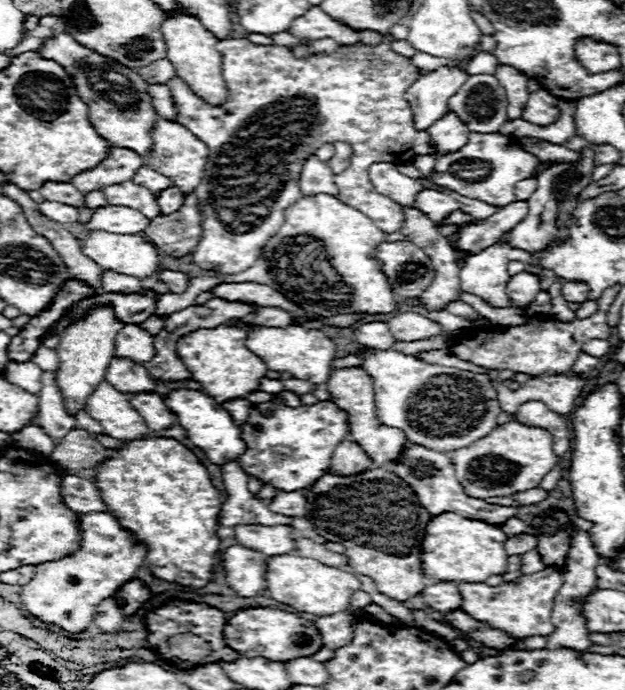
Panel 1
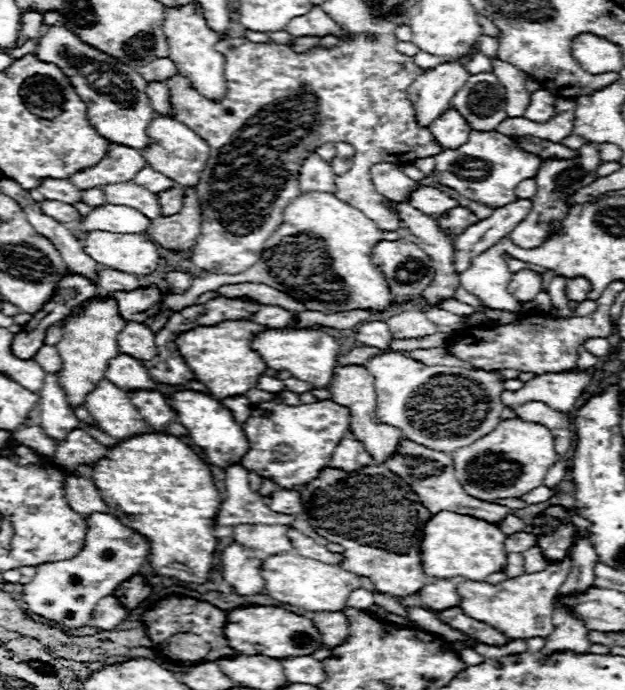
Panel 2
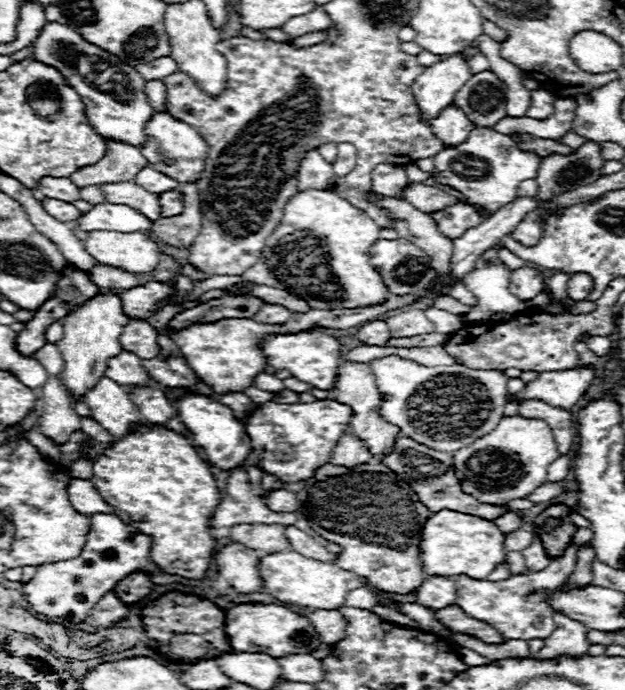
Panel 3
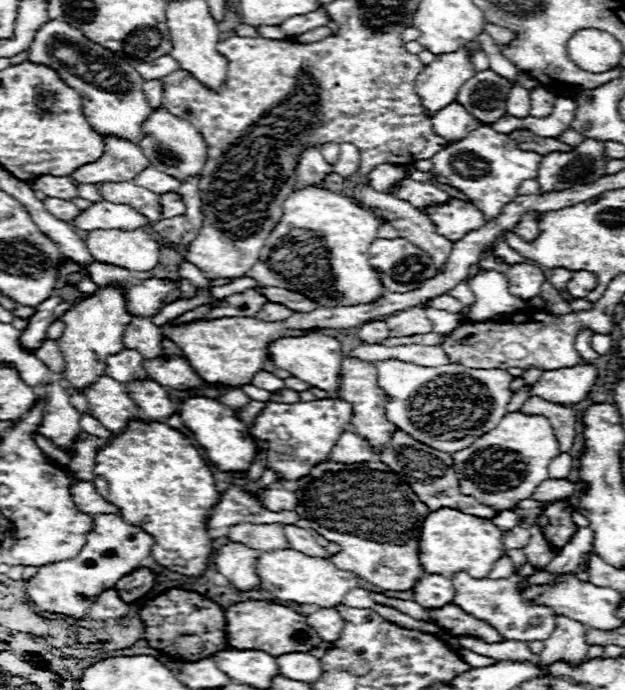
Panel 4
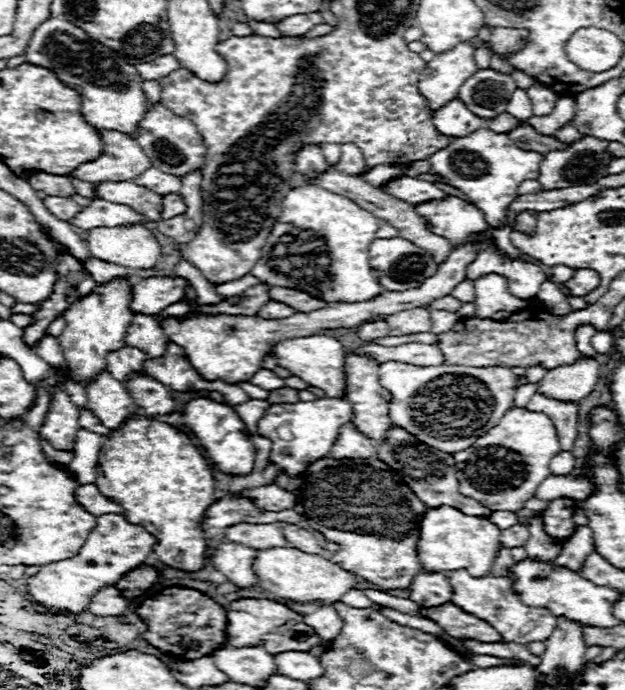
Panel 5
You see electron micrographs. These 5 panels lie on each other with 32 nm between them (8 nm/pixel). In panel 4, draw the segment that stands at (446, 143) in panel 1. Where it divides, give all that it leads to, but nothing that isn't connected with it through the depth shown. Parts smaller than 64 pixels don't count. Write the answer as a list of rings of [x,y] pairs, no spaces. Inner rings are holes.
[[[456,100],[450,102],[446,108],[438,110],[432,118],[432,124],[434,130],[446,136],[448,142],[462,140],[462,136],[468,136],[474,128],[482,126],[482,122],[472,118],[470,112],[466,112],[466,108],[462,108],[462,104],[458,104]]]

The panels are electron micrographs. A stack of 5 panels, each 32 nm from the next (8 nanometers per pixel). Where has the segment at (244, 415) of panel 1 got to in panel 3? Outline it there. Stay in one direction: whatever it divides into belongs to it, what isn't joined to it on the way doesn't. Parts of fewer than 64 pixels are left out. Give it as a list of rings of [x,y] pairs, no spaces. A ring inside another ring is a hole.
[[[230,392],[230,394],[224,394],[224,404],[234,408],[234,414],[238,416],[238,420],[244,420],[250,398],[244,392]]]

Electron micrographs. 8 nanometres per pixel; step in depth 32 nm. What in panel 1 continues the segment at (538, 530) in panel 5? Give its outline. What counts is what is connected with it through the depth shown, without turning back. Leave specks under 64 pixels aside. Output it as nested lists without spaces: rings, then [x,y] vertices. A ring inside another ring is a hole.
[[[536,548],[526,552],[526,554],[522,554],[522,574],[534,574],[534,572],[540,572],[544,568],[546,568],[546,564],[542,562],[542,558],[540,558]]]

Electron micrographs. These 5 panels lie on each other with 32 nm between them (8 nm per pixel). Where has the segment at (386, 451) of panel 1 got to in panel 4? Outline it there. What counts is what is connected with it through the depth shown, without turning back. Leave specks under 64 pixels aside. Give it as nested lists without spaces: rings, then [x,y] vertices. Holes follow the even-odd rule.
[[[344,358],[340,400],[346,400],[352,404],[352,408],[354,408],[352,426],[360,436],[366,436],[366,440],[370,440],[370,444],[374,444],[374,448],[380,448],[382,444],[386,444],[386,440],[390,440],[390,432],[394,432],[394,424],[386,420],[384,406],[388,402],[388,394],[378,386],[376,366],[372,362],[358,360],[358,358]]]

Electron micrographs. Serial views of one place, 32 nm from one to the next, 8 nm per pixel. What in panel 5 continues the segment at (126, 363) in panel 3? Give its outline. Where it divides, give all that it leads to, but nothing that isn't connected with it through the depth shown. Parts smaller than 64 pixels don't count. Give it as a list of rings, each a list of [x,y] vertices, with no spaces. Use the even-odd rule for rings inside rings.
[[[122,346],[116,352],[108,352],[106,356],[106,370],[118,380],[126,380],[130,372],[142,372],[142,364],[146,362],[146,352],[132,346]]]

